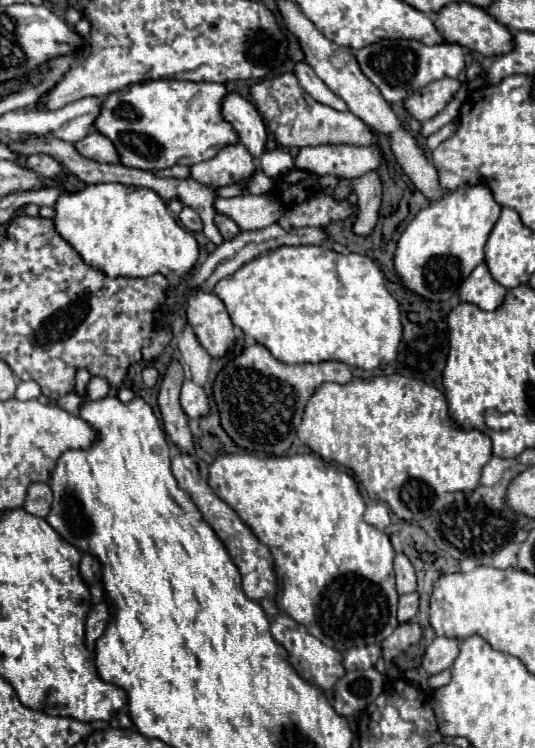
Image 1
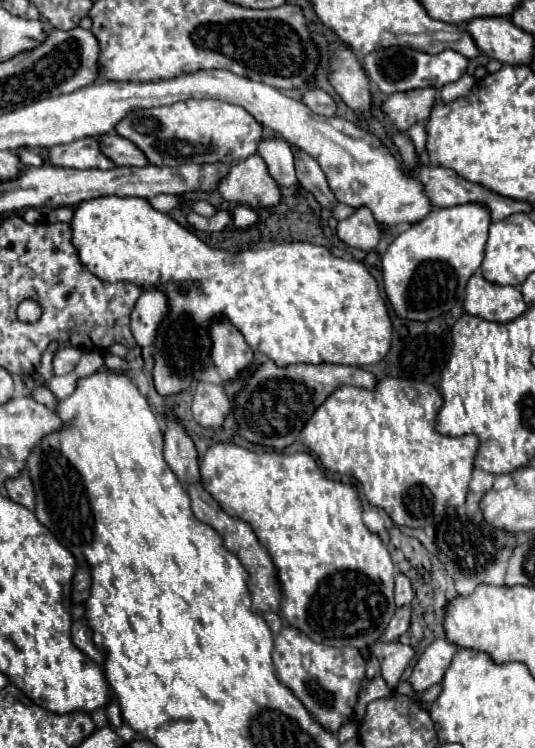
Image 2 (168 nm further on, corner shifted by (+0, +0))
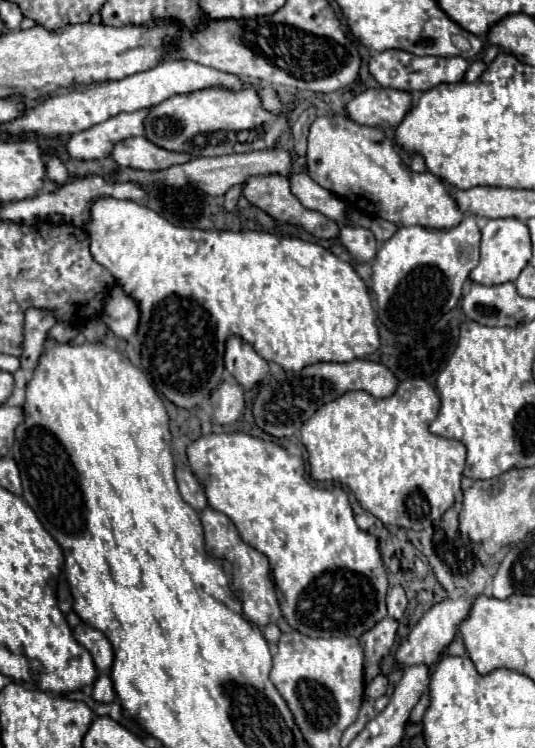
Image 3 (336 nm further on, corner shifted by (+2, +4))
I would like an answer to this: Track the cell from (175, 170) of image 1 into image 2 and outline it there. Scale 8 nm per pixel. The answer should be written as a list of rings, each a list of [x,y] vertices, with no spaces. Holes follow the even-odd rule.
[[[82,138],[70,144],[54,146],[48,150],[48,162],[60,168],[100,168],[100,170],[114,168],[112,160],[108,160],[100,152],[96,138]]]

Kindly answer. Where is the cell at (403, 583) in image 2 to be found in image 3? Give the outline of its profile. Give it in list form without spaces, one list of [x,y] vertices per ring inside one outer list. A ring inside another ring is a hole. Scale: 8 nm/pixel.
[[[394,586],[388,590],[388,596],[386,596],[386,606],[388,606],[388,616],[394,618],[394,620],[400,620],[404,610],[406,610],[406,594],[400,586]]]

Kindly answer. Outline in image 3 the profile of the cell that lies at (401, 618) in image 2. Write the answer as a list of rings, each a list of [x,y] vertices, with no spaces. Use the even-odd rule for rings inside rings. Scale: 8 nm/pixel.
[[[384,618],[374,628],[370,628],[360,636],[360,644],[366,656],[366,662],[364,662],[366,682],[374,680],[374,676],[380,674],[380,660],[388,656],[396,638],[396,628],[398,628],[396,620]]]

